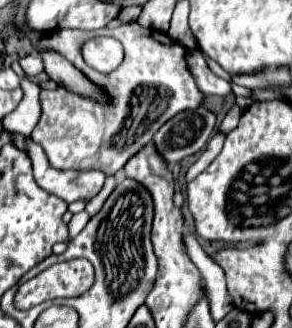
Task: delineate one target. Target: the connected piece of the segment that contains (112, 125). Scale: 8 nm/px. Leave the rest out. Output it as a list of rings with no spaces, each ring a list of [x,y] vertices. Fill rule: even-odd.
[[[127,22],[115,30],[57,30],[49,38],[41,38],[37,48],[49,46],[65,56],[75,68],[79,68],[97,88],[101,88],[109,102],[97,102],[81,94],[69,92],[63,86],[55,90],[41,90],[41,118],[31,132],[31,138],[43,146],[53,168],[59,170],[101,170],[105,176],[113,176],[121,170],[133,154],[151,142],[155,132],[171,120],[175,114],[199,108],[205,102],[205,94],[197,88],[195,78],[187,68],[187,50],[163,32],[143,30],[137,22]],[[97,36],[111,36],[123,44],[125,56],[117,70],[101,74],[85,64],[81,46]]]

